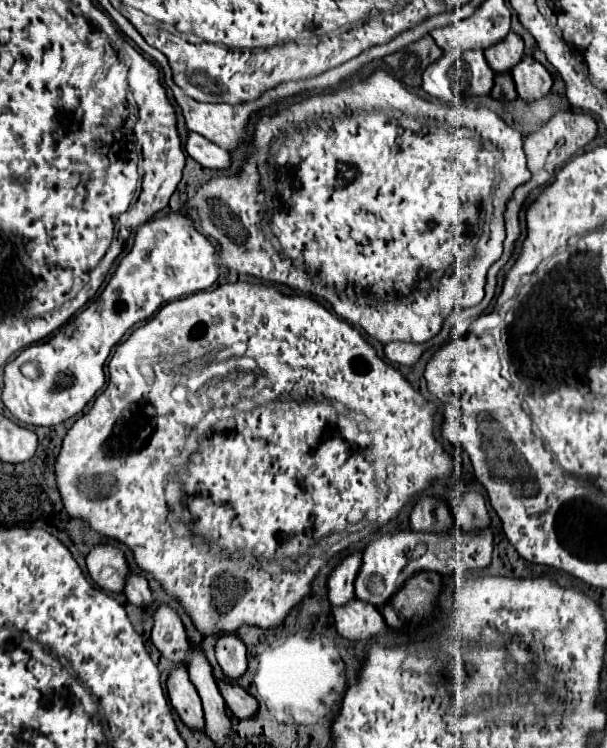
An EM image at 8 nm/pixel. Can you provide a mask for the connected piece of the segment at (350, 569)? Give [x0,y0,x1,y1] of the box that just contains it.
[328,553,362,607]

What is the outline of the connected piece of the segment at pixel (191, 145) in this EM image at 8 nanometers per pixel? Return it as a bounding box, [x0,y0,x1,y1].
[186,131,232,171]

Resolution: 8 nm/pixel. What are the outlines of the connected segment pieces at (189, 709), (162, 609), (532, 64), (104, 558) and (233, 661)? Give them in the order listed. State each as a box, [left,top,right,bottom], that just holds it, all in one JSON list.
[[168,667,204,731],[152,605,188,663],[512,57,552,101],[86,545,128,593],[216,635,246,681]]

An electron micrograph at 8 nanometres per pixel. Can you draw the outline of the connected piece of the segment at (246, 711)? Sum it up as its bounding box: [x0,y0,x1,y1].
[218,681,258,719]

